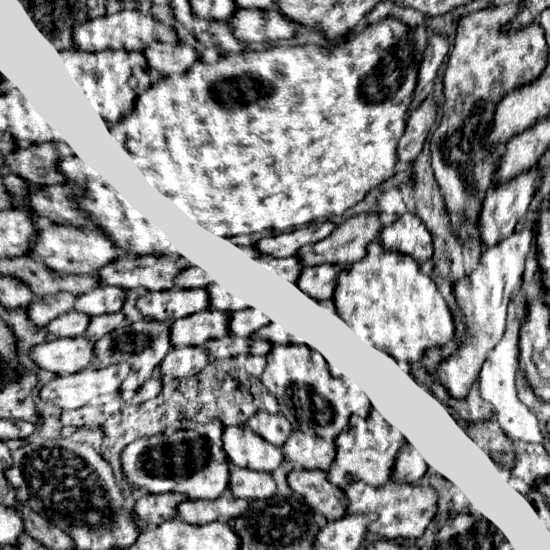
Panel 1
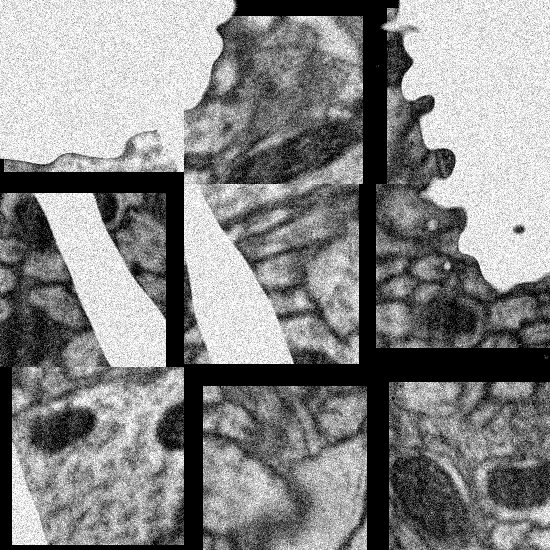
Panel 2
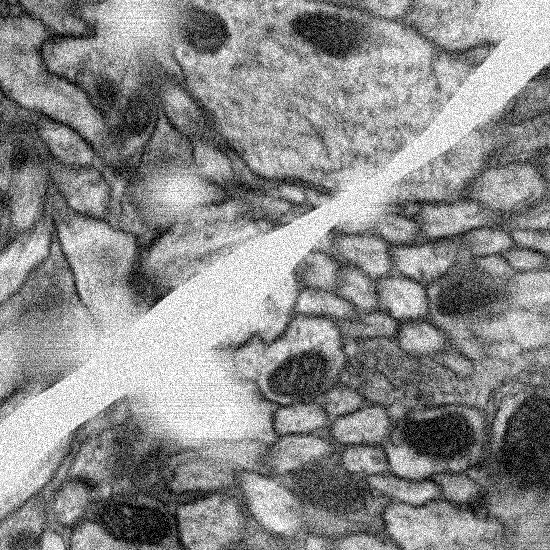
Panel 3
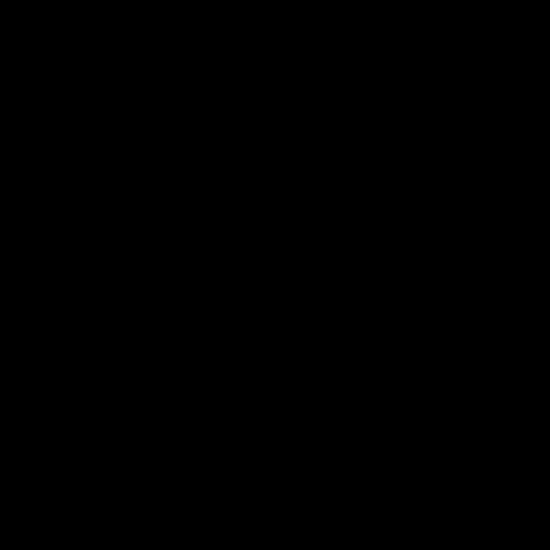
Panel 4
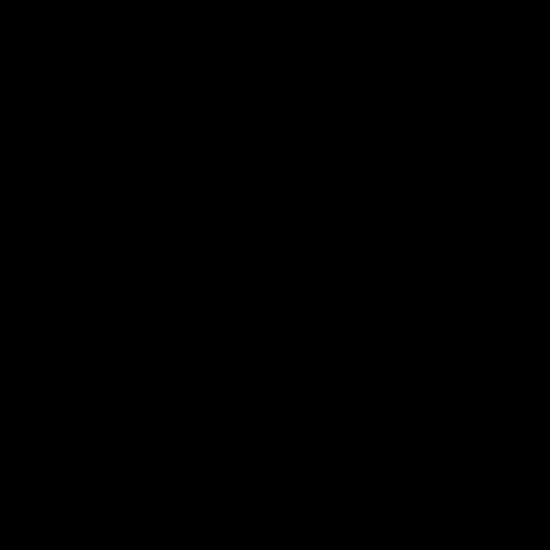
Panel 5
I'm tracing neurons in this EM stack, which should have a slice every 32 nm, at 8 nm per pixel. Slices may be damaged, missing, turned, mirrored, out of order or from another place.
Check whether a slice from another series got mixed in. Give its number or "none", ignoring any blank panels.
none

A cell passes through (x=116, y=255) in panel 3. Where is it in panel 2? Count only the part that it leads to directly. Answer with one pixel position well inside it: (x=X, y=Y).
(x=335, y=483)

